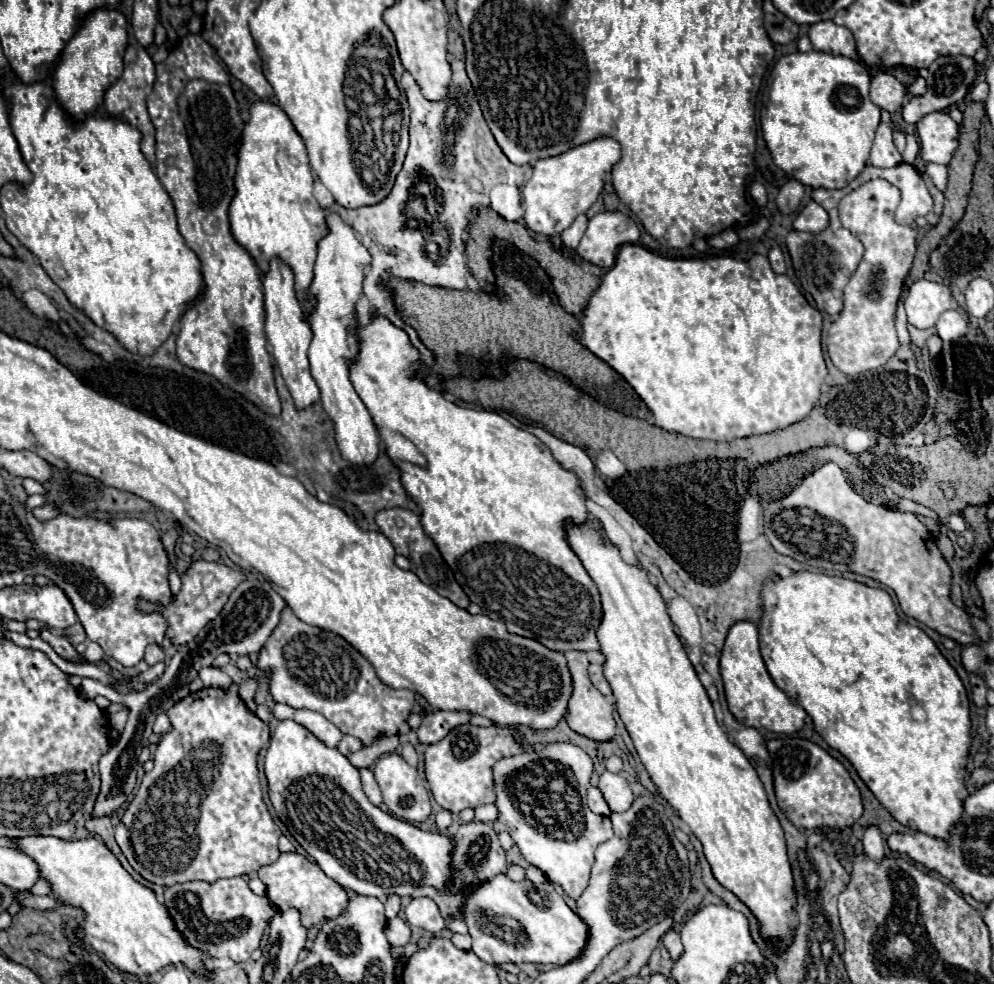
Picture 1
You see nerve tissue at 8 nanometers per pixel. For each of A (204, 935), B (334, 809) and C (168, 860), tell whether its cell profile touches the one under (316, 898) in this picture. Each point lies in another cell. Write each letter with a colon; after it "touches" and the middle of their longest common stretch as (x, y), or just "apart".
A: touches (271, 902)
B: touches (329, 876)
C: touches (268, 863)

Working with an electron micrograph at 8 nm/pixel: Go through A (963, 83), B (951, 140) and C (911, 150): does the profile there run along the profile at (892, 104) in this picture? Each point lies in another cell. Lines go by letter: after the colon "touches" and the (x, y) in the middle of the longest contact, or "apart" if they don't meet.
A: touches (903, 102)
B: apart
C: apart

